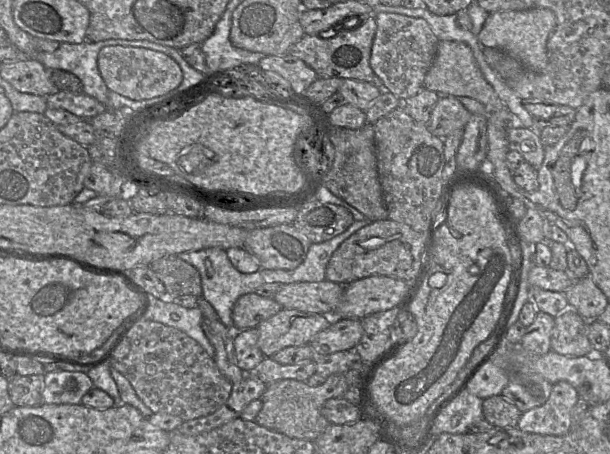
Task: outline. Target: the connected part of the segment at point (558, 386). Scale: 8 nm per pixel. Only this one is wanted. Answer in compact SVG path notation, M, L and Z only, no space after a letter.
M567 381L553 384L548 400L522 413L517 428L523 432L564 436L572 429L573 409L578 402L577 389Z

